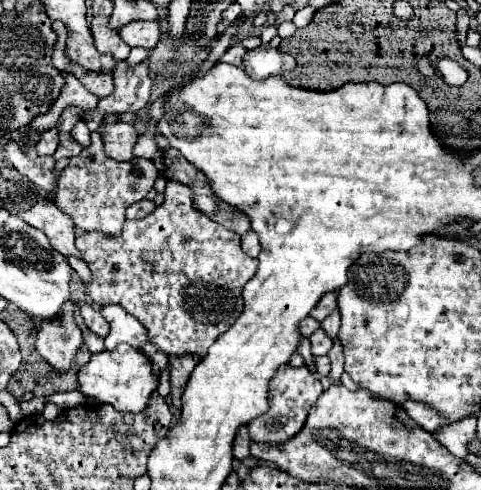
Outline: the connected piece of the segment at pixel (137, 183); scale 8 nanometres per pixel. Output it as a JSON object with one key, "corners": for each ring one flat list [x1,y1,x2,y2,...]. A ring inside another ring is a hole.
{"corners":[[99,130,91,132,91,146,79,156,71,158,71,162,57,178,55,204,73,218,77,228,97,230,109,236,121,232,127,220,125,210,137,200,143,200,159,176,149,158,135,158,133,162,117,162,109,158,103,150,103,138],[71,162,81,162,81,166,71,166]]}

